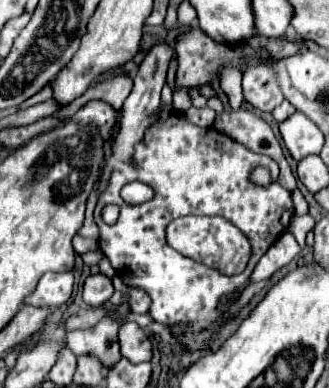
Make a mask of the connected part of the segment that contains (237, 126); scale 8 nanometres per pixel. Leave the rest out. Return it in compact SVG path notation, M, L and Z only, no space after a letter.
M224 111L216 117L212 127L218 129L220 133L230 135L234 141L242 143L250 151L272 157L280 165L278 183L282 187L286 187L288 191L296 189L296 177L284 157L284 151L276 139L272 127L262 117L258 117L252 111Z

